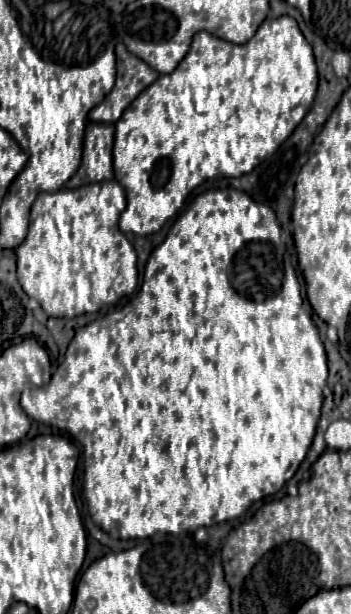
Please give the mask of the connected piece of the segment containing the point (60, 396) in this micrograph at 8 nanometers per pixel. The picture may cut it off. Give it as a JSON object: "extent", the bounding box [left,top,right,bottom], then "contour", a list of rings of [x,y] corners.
{"extent":[21,188,327,540],"contour":[[[235,188],[207,190],[196,196],[189,208],[179,214],[163,244],[153,250],[147,260],[139,292],[125,306],[114,308],[91,324],[79,328],[67,346],[65,360],[57,366],[49,384],[41,388],[27,388],[21,394],[21,406],[31,418],[59,428],[83,448],[83,494],[89,514],[93,522],[113,538],[129,540],[147,538],[155,532],[179,534],[231,520],[241,516],[261,496],[279,492],[295,474],[313,442],[327,377],[325,348],[317,326],[305,310],[295,270],[285,262],[285,244],[281,242],[275,212]]]}

